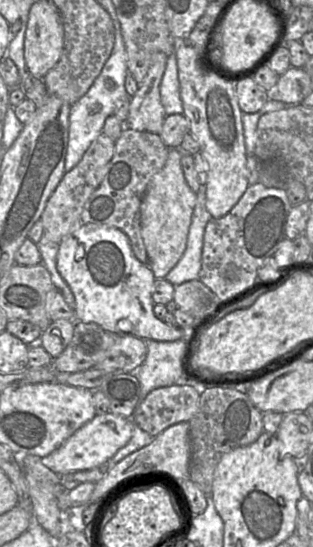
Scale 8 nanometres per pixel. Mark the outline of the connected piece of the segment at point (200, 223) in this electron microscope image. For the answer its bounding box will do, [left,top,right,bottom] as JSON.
[165,186,212,287]

